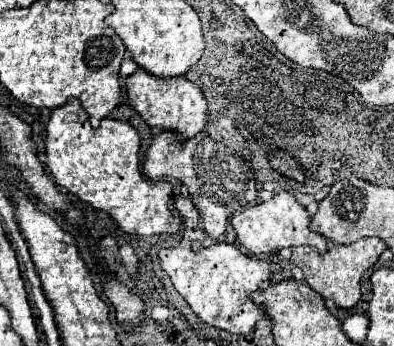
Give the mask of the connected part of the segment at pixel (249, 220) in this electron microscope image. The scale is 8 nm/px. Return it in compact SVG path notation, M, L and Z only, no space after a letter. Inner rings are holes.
M274 194L268 202L246 206L238 214L234 214L234 218L232 218L232 226L236 230L238 242L246 250L250 250L252 254L276 252L276 250L292 248L292 246L300 246L300 244L314 246L314 248L318 248L320 254L324 254L326 252L326 238L312 232L308 228L308 224L310 224L310 216L308 216L306 208L300 206L296 202L296 198L288 196L288 194Z

